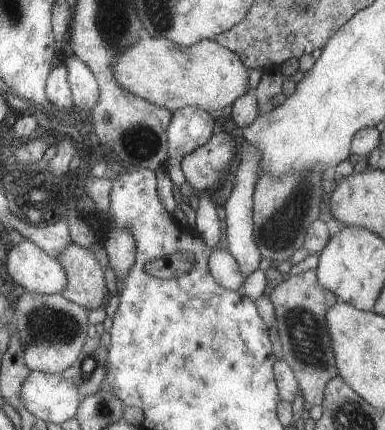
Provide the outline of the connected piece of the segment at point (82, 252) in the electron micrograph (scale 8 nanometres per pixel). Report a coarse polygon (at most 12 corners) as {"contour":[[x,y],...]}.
{"contour":[[69,243],[58,257],[68,276],[61,295],[87,310],[105,286],[93,249]]}

